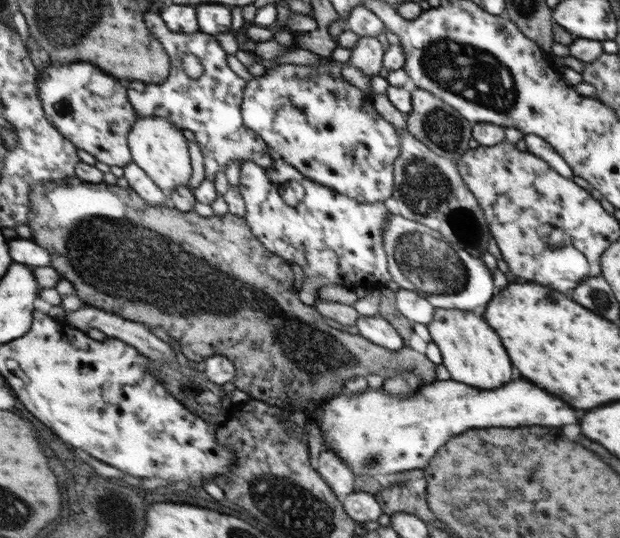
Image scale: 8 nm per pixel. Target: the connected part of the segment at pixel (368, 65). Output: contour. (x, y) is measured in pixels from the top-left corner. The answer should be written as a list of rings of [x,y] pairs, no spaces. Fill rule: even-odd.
[[[359,37],[357,44],[351,48],[351,61],[348,63],[371,78],[378,74],[383,65],[383,53],[383,46],[377,41],[377,38]]]

